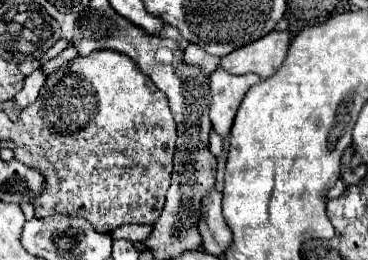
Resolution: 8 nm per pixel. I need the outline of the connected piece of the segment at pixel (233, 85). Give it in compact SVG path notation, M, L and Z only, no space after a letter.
M216 70L208 78L210 94L212 94L212 104L210 104L210 120L212 128L222 136L230 136L230 128L236 116L236 110L248 92L250 86L260 82L260 76L256 74L242 74L234 76L224 70Z

